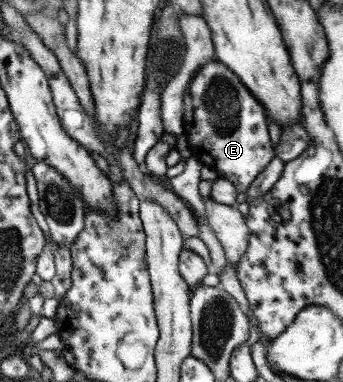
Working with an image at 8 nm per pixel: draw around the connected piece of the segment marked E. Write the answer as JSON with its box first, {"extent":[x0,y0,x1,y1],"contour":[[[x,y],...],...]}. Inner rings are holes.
{"extent":[184,60,277,193],"contour":[[[219,60],[203,65],[192,77],[189,88],[185,91],[184,110],[185,134],[191,156],[232,181],[240,193],[244,193],[252,185],[252,181],[268,167],[268,163],[277,157],[268,133],[266,106],[245,87],[238,75]]]}

